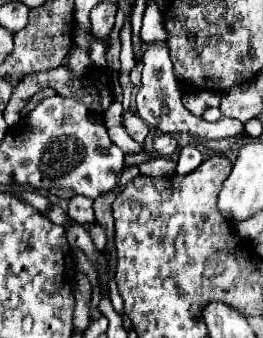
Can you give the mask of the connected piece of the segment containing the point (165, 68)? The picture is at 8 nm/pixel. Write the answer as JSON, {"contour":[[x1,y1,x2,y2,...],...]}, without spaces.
{"contour":[[163,41,147,43,143,51,143,85,137,93,137,115,161,131,163,135,191,135,199,139,237,139,243,135,243,123,239,119,221,117,217,123,207,123,205,119,195,117,181,103,181,87,173,75,173,63,169,59,169,47]]}

